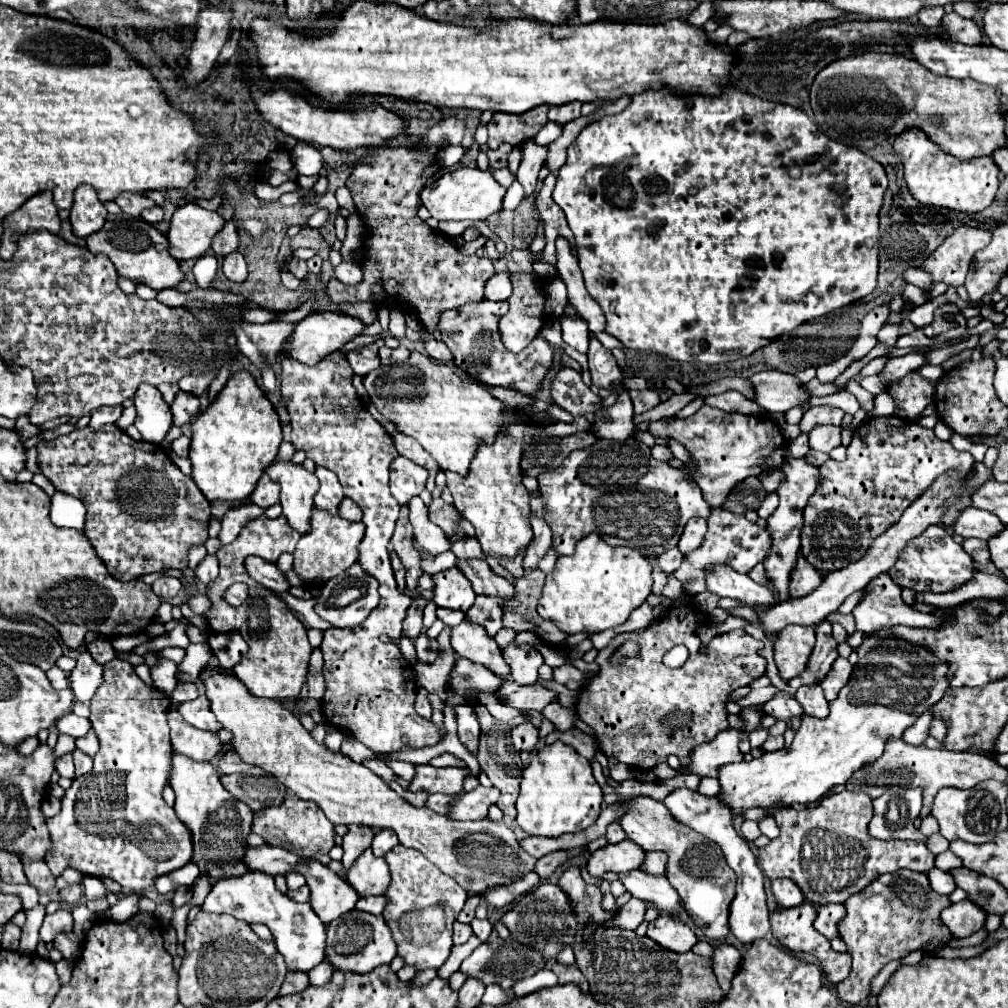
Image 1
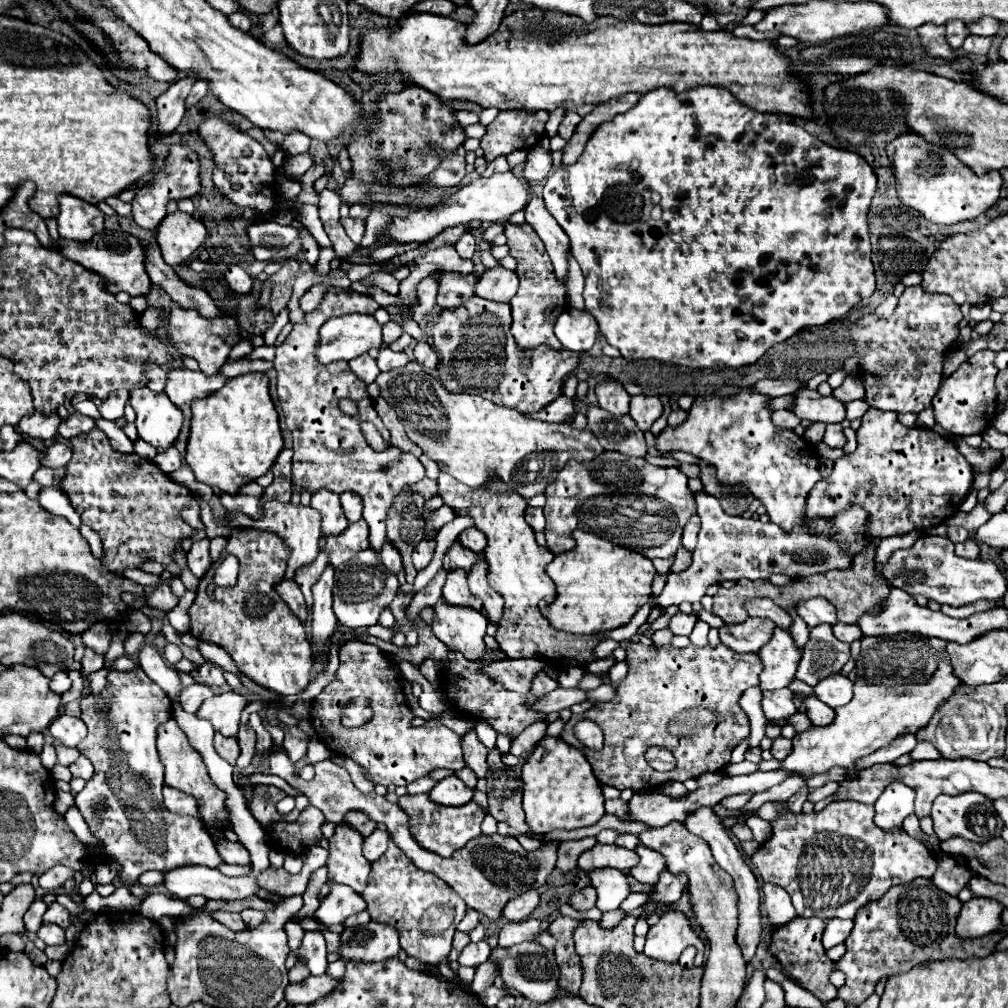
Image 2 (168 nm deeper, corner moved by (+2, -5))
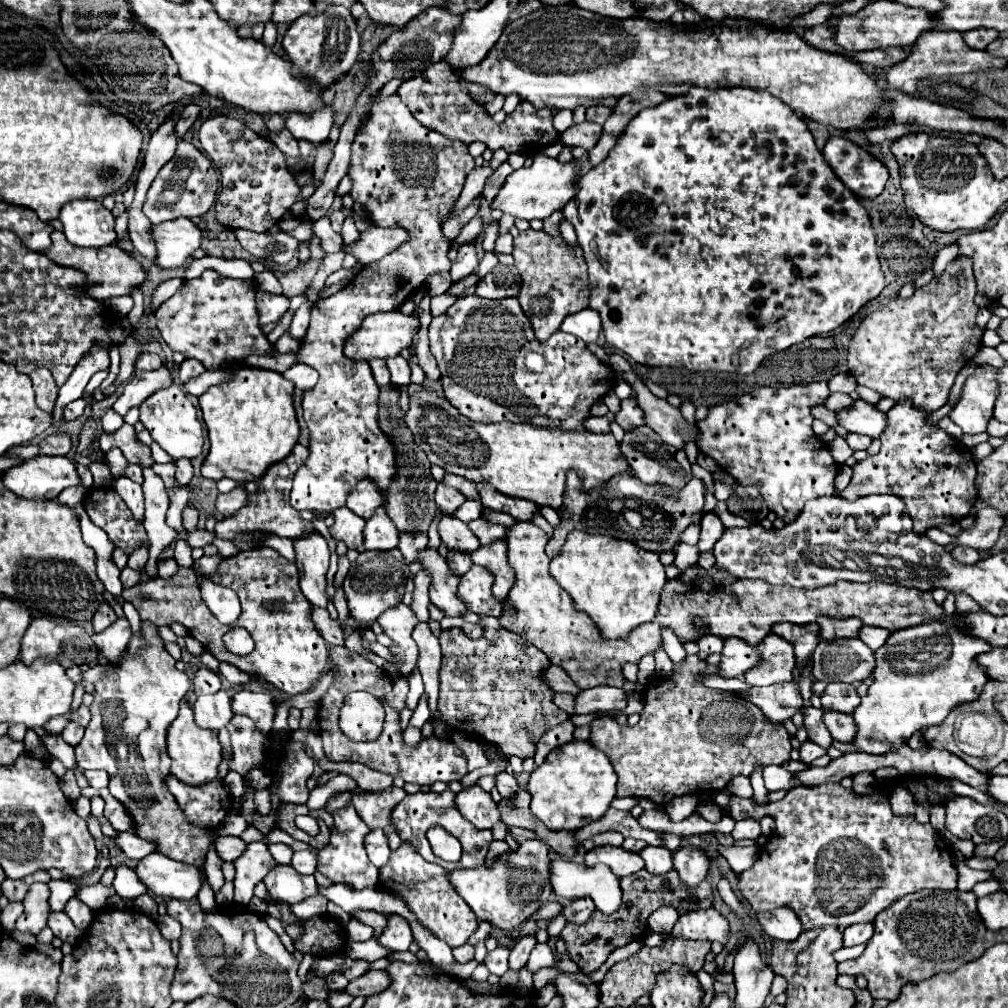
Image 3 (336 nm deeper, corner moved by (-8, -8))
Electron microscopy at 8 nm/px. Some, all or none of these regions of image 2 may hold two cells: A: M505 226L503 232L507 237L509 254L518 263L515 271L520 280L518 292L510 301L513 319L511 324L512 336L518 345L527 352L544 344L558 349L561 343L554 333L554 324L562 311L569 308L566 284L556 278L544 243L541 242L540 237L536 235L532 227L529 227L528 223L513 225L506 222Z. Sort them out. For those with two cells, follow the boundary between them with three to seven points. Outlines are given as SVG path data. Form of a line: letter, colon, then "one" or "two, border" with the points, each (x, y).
A: one

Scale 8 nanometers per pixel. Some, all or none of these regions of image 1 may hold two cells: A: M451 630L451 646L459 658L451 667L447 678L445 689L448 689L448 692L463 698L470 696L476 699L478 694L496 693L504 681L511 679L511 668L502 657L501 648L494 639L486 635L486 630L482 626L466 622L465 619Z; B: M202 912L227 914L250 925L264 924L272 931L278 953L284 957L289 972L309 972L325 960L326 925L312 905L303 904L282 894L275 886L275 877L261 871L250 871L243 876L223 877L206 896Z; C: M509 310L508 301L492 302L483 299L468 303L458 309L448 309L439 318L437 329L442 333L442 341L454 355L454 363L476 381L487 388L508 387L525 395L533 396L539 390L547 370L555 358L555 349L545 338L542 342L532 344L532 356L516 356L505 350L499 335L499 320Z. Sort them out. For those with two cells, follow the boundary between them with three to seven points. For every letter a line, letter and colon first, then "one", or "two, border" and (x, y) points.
A: two, border (459, 657), (481, 663), (504, 680)
B: one
C: one

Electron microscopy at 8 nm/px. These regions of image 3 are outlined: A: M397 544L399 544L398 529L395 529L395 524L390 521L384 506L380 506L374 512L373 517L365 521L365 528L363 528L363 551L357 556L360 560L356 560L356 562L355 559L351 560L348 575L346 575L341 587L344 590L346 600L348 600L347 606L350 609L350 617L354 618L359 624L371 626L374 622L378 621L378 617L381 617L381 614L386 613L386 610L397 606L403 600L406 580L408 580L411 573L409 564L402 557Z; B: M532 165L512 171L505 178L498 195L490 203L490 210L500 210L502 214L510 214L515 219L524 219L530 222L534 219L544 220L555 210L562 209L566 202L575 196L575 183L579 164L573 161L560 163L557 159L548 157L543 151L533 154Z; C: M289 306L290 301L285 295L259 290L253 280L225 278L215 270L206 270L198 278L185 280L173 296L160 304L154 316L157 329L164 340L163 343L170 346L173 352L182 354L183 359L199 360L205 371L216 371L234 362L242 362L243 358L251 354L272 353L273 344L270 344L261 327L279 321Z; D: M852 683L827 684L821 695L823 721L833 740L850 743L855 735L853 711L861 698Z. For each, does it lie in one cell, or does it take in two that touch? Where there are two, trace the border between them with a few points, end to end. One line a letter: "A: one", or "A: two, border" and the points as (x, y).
A: two, border (396, 547), (386, 550), (363, 551)
B: one
C: two, border (256, 288), (254, 290), (254, 298), (260, 327)
D: two, border (823, 709), (835, 709), (850, 715)

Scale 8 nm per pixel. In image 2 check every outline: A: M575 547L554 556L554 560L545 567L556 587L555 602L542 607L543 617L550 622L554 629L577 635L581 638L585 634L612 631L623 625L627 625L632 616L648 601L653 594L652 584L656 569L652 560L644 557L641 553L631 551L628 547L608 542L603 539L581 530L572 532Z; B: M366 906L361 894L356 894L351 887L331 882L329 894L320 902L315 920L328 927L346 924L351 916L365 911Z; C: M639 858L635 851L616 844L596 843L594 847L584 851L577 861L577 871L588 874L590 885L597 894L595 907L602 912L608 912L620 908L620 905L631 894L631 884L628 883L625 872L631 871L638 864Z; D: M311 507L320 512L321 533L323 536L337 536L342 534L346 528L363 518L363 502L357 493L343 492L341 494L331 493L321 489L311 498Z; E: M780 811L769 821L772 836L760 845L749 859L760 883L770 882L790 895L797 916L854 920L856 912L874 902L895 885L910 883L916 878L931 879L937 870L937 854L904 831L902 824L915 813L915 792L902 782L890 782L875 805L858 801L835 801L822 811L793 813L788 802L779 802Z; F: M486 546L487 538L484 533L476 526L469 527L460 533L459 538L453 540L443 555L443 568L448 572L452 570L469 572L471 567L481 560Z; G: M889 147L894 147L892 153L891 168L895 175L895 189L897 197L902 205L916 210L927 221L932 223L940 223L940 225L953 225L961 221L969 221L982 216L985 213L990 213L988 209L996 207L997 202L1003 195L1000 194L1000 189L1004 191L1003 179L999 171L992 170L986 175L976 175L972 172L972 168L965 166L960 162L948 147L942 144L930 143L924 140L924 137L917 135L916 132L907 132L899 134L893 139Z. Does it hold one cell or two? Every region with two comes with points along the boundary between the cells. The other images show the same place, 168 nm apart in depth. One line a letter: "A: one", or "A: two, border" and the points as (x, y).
A: one
B: one
C: two, border (624, 872), (611, 866), (604, 866), (590, 870), (587, 873)
D: two, border (339, 494), (343, 514), (350, 523)
E: two, border (875, 805), (873, 821), (878, 826), (885, 829), (901, 828)
F: two, border (459, 538), (459, 542), (463, 546), (481, 555)
G: one

